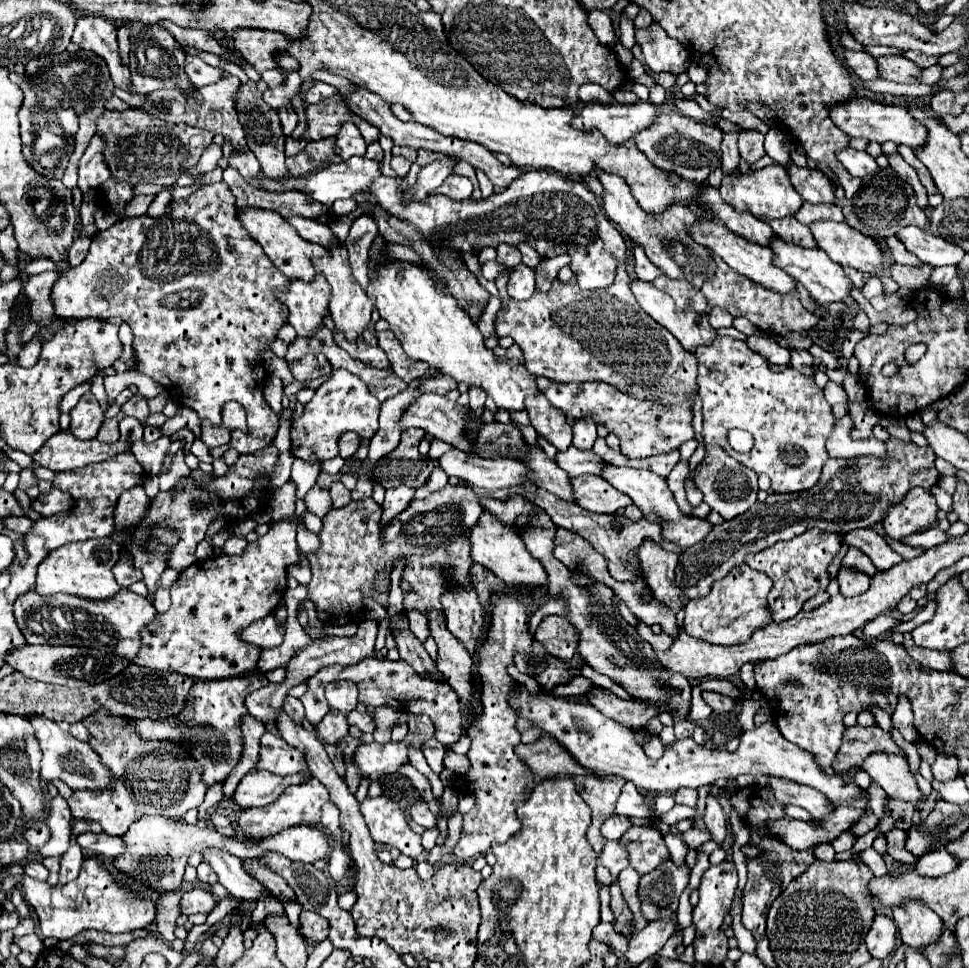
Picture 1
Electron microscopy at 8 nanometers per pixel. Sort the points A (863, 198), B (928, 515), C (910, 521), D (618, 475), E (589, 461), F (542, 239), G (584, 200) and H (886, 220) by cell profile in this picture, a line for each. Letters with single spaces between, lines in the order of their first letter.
A H
B C
D
E
F G

